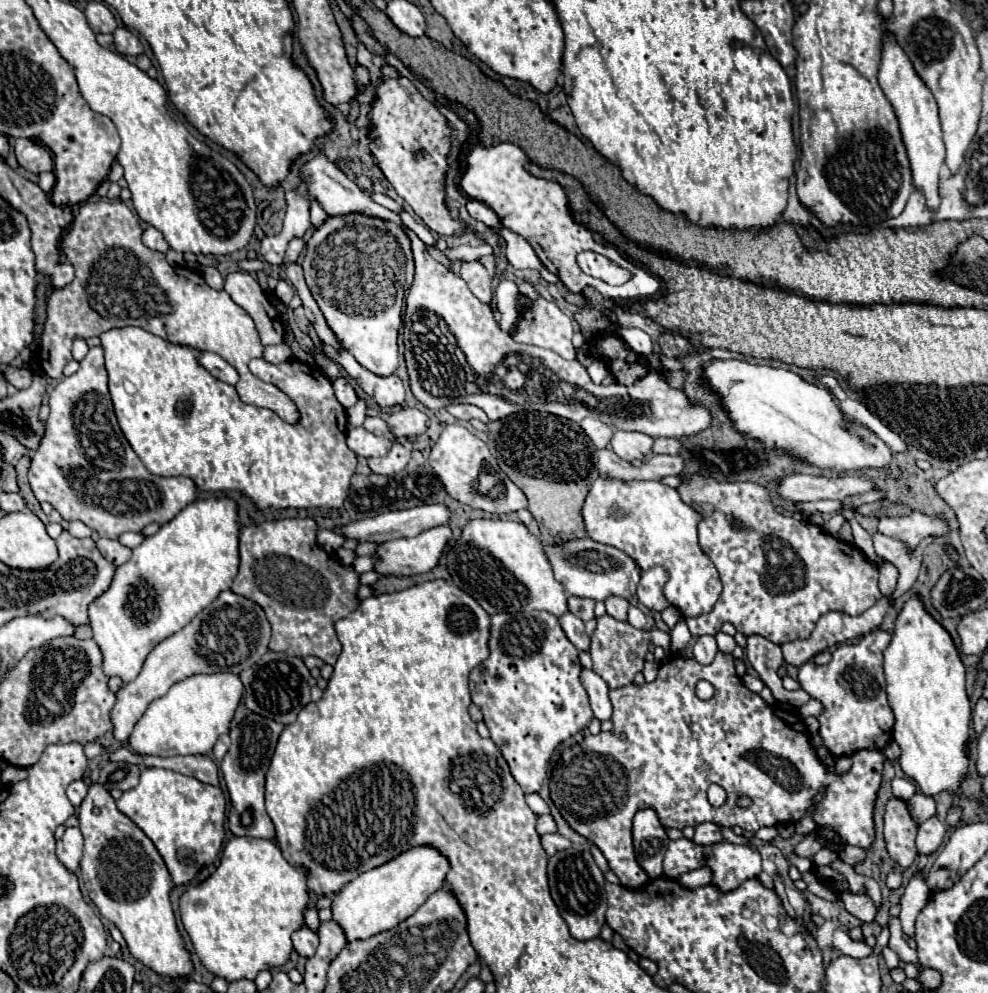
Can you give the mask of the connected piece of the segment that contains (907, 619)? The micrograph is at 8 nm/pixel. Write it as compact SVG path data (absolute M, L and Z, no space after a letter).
M911 595L901 607L893 639L883 655L886 693L895 713L893 739L903 751L901 769L915 779L923 795L955 791L967 773L971 705L965 691L965 667L949 631L925 611L919 595Z

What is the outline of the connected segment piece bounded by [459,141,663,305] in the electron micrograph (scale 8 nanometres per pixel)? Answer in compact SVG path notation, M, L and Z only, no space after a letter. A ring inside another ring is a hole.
M499 143L499 145L479 145L475 147L469 155L467 155L467 171L461 177L461 189L475 201L481 201L485 205L489 205L501 219L501 223L519 233L525 241L529 241L529 245L533 245L533 251L537 253L537 257L541 259L541 263L555 273L563 285L573 291L573 293L581 293L587 285L597 289L605 299L611 299L613 303L625 303L631 299L643 299L643 297L657 297L663 289L663 283L651 275L649 271L645 271L641 265L633 263L631 259L627 259L619 249L605 245L605 243L597 243L593 239L593 231L577 221L569 209L569 195L565 193L565 189L561 185L557 185L557 181L545 181L541 177L533 177L527 169L527 155L525 151L515 145L515 143ZM579 251L597 251L613 261L617 261L619 265L623 265L625 269L633 271L635 279L631 279L625 285L617 285L611 287L599 279L593 279L589 275L585 275L575 261L575 255Z

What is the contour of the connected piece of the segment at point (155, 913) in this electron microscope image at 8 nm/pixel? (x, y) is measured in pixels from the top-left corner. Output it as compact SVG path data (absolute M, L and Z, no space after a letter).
M99 783L89 785L87 797L83 799L79 807L79 829L85 839L83 857L81 857L81 875L83 875L85 889L89 891L89 897L99 909L99 913L123 933L123 939L129 945L129 953L137 961L151 967L159 975L169 975L169 977L187 975L193 969L193 965L183 945L183 937L177 931L175 915L171 911L171 901L169 901L171 877L153 841L129 817L125 817L117 809L111 793Z

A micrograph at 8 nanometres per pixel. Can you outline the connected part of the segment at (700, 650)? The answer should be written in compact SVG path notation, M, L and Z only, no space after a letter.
M703 635L695 641L695 647L693 647L693 655L695 659L701 663L701 665L709 665L717 653L717 643L715 643L715 637L711 635Z

